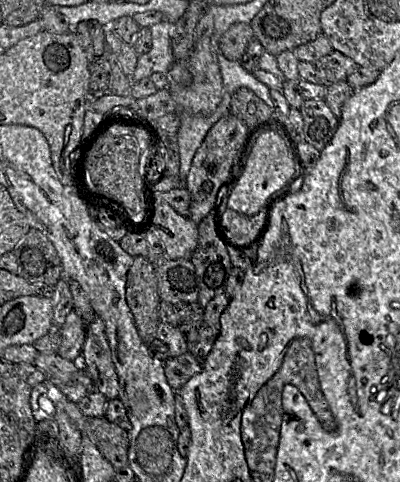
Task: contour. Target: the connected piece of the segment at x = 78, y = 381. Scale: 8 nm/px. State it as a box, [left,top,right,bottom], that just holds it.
[33,353,96,403]

